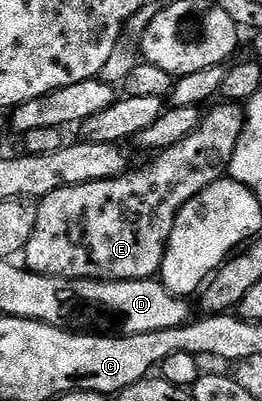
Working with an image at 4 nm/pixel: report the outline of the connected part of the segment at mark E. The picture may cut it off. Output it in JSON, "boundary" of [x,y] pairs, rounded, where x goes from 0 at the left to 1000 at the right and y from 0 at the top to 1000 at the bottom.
{"boundary":[[[908,262],[805,264],[771,307],[702,352],[599,379],[576,406],[485,424],[439,446],[351,451],[214,471],[141,499],[137,571],[92,628],[92,663],[218,696],[393,696],[397,701],[534,701],[592,693],[618,673],[626,631],[656,581],[656,561],[702,511],[748,481],[794,471],[878,424],[885,382],[939,317],[939,279]]]}

